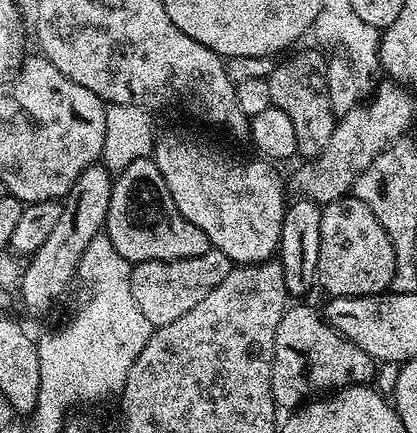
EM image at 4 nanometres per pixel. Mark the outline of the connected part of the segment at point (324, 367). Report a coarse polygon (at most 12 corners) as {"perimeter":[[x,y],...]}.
{"perimeter":[[305,302],[275,330],[278,409],[368,385],[375,361]]}

